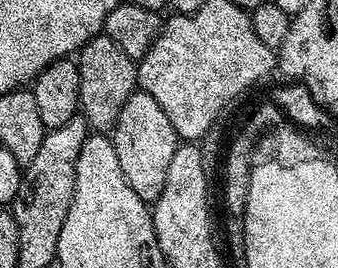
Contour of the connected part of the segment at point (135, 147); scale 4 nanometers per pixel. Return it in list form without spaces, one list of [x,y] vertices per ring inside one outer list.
[[[137,89],[120,110],[111,138],[115,145],[115,157],[119,157],[119,169],[123,169],[127,185],[139,193],[146,205],[156,203],[167,181],[167,165],[171,165],[171,157],[175,157],[175,149],[179,145],[179,136],[171,121],[167,121],[167,113],[163,113],[155,97]]]

